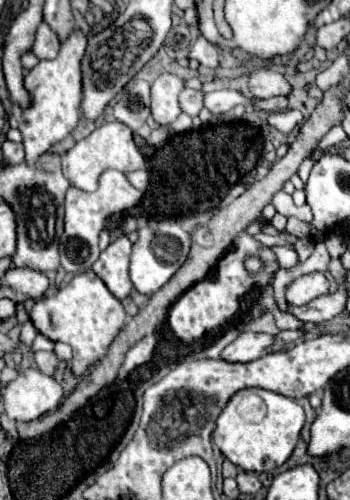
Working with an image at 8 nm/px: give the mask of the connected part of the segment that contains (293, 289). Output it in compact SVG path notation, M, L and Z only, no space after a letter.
M310 272L286 286L286 302L292 306L302 306L326 292L328 292L326 276L322 272Z

